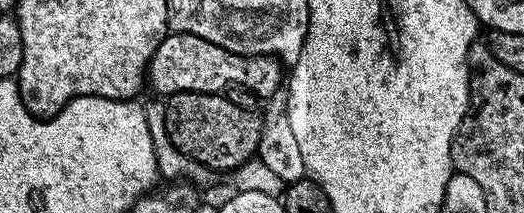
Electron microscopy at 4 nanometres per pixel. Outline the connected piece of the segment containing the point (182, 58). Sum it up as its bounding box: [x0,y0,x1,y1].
[147,31,283,98]

